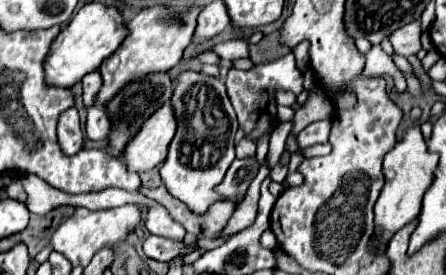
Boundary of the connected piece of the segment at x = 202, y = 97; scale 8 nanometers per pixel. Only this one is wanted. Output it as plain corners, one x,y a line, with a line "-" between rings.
194,70
178,74
170,102
178,130
170,142
168,158
162,164
160,176
172,196
186,202
190,210
202,214
210,202
224,200
212,186
222,182
224,172
230,166
230,150
234,150
234,136
238,130
236,112
226,94
226,84
220,78

